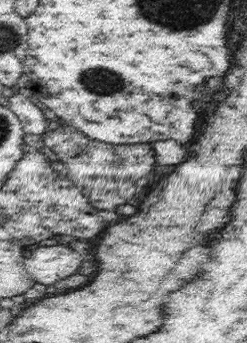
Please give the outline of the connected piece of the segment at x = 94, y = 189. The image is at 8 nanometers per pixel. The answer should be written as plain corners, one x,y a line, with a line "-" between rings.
60,125
57,129
49,130
43,135
44,145
53,153
57,153
59,160
67,169
67,177
73,185
77,185
82,192
89,197
92,207
97,209
115,209
121,203
129,203
129,199
135,195
135,185
141,177
147,177
155,165
155,150
151,144
117,144
100,142
71,125

